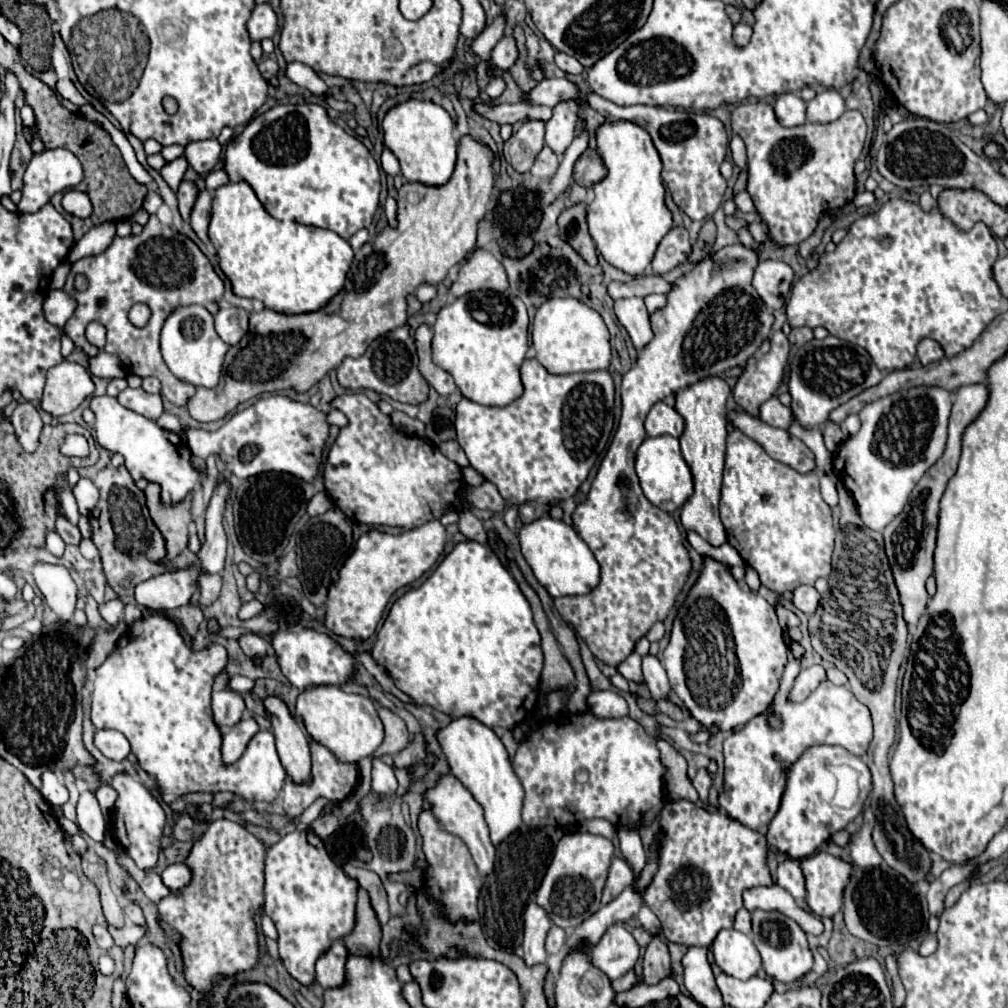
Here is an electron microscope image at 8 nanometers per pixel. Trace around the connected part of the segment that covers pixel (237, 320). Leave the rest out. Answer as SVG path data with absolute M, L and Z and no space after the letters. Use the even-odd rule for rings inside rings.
M223 308L215 314L215 330L227 344L237 344L247 332L249 312L243 308Z

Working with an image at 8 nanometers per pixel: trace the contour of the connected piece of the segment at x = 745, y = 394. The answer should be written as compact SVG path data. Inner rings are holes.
M783 330L771 332L771 350L761 358L751 358L739 378L733 396L735 402L749 414L759 414L759 404L773 396L783 378L783 368L789 356L789 340Z

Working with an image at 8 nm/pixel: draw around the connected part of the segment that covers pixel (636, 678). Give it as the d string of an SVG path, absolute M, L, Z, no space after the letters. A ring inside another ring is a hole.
M631 652L619 666L617 666L617 672L629 680L629 682L635 682L637 686L643 684L643 674L641 674L641 656L637 652Z

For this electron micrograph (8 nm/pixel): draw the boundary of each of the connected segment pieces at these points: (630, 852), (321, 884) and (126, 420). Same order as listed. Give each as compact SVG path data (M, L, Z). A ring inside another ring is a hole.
M621 828L619 830L619 840L621 840L621 850L625 860L631 864L633 874L635 874L635 884L641 878L641 872L647 864L647 856L645 850L641 846L641 838L639 838L639 830L637 828Z
M311 830L291 832L283 836L275 846L269 848L265 856L265 904L263 912L275 922L279 932L279 956L287 972L297 978L301 984L309 986L315 980L315 960L319 952L327 950L331 940L347 936L355 924L355 902L357 902L357 884L327 856L323 840L319 840Z
M111 396L93 398L91 410L95 412L95 440L105 450L123 454L125 466L135 480L145 478L149 482L161 484L163 502L179 502L195 488L195 484L199 482L199 472L191 466L191 452L177 434L171 434L157 426L153 420L147 420L145 416L123 408L117 398Z

